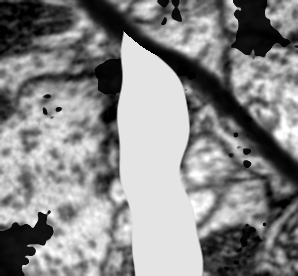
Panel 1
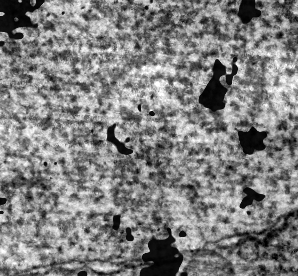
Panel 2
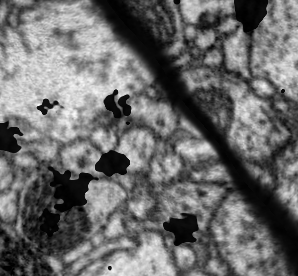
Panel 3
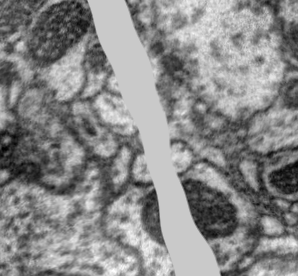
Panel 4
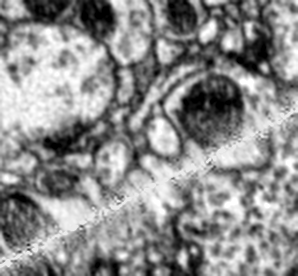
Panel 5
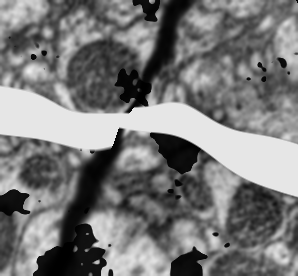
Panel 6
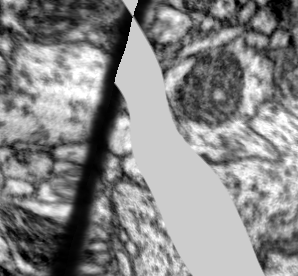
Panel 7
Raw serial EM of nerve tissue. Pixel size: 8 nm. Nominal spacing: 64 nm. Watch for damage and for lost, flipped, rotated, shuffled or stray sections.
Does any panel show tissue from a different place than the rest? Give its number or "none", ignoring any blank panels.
2

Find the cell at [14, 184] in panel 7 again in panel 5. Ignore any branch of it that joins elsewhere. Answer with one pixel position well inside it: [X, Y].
[6, 178]

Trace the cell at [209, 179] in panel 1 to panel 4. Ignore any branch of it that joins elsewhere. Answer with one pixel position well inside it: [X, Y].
[119, 115]

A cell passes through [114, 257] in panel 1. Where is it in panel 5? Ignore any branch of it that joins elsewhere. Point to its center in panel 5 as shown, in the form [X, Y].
[27, 164]

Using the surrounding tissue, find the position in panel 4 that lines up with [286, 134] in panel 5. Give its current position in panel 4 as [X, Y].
[136, 266]

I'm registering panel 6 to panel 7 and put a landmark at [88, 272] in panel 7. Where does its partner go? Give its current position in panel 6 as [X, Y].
[271, 69]

